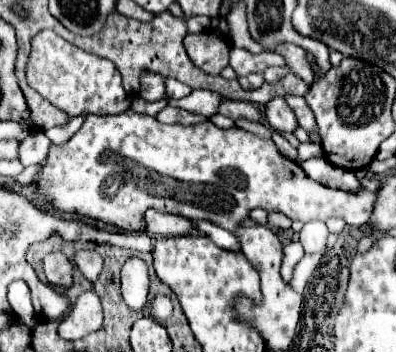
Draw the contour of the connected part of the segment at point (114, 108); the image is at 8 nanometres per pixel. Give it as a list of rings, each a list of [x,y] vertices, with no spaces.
[[[41,31],[31,41],[31,55],[27,65],[27,81],[47,101],[55,103],[67,115],[117,115],[131,107],[131,97],[121,85],[121,75],[115,65],[97,55],[85,53],[67,43],[53,31]]]

